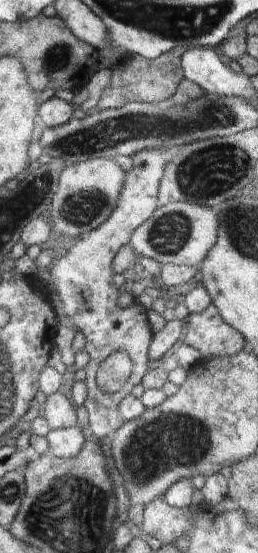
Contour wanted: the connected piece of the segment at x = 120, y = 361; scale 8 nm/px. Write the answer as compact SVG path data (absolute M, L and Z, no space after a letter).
M124 351L112 352L100 363L96 373L96 382L107 393L118 392L128 380L133 368L130 356Z

